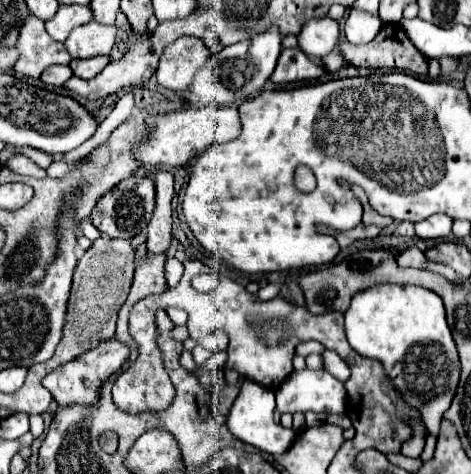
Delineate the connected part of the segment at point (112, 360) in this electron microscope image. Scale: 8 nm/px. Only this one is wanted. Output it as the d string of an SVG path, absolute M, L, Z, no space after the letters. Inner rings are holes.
M110 340L110 342L100 342L100 346L96 346L94 350L88 350L84 356L80 356L78 360L72 360L56 370L52 370L46 378L44 378L44 386L50 390L50 394L54 396L54 400L58 402L60 408L68 408L74 404L90 404L94 406L100 398L100 386L122 368L122 364L128 358L128 348L124 344L120 344L118 340Z

